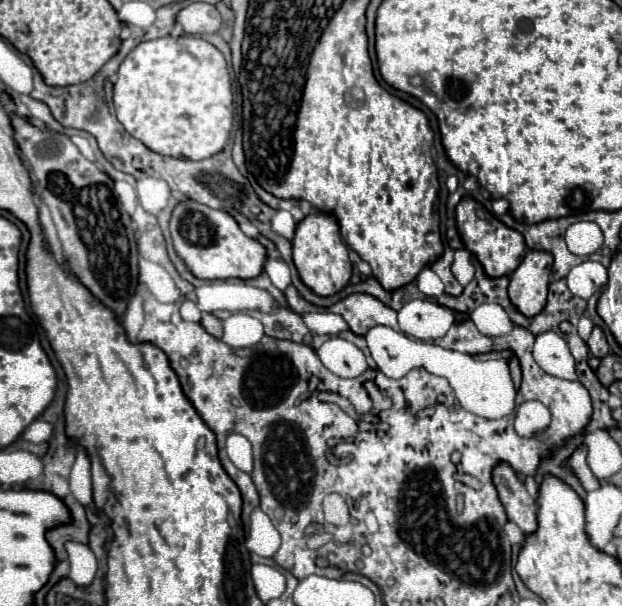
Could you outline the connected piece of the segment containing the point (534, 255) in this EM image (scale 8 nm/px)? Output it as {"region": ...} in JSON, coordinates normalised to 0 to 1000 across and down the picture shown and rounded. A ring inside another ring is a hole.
{"region":[[[852,411],[836,441],[823,450],[817,487],[820,497],[846,520],[859,523],[878,503],[881,467],[887,450],[887,421],[881,414]]]}

